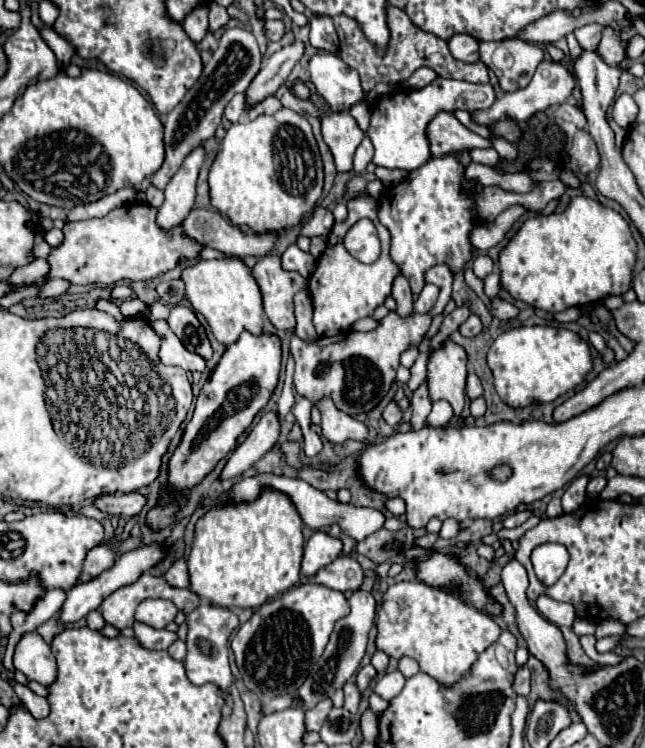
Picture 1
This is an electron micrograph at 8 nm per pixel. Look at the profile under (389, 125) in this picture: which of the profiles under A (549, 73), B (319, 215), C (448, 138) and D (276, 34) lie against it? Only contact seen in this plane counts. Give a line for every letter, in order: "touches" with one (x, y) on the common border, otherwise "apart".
A: touches (484, 108)
B: apart
C: touches (426, 128)
D: apart

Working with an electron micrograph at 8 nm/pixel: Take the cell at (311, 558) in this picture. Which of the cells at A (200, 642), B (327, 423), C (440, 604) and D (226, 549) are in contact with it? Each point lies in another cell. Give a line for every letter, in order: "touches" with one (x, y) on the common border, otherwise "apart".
A: apart
B: apart
C: apart
D: touches (301, 560)

